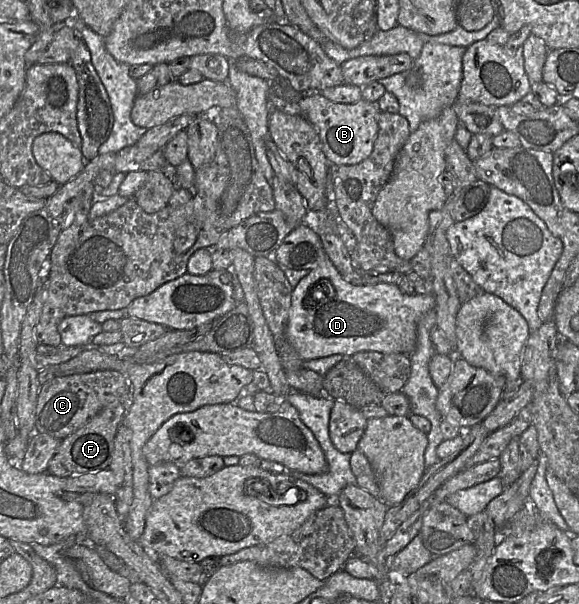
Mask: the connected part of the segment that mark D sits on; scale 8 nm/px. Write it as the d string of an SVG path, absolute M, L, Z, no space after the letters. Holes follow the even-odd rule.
M325 260L318 267L309 271L293 288L290 315L286 337L292 347L304 361L341 354L350 357L357 352L402 353L410 356L416 349L417 324L429 310L435 309L436 297L432 291L407 295L395 284L378 283L374 285L353 285L347 281L332 264ZM321 279L327 279L334 287L333 298L316 298L309 295L312 286Z

